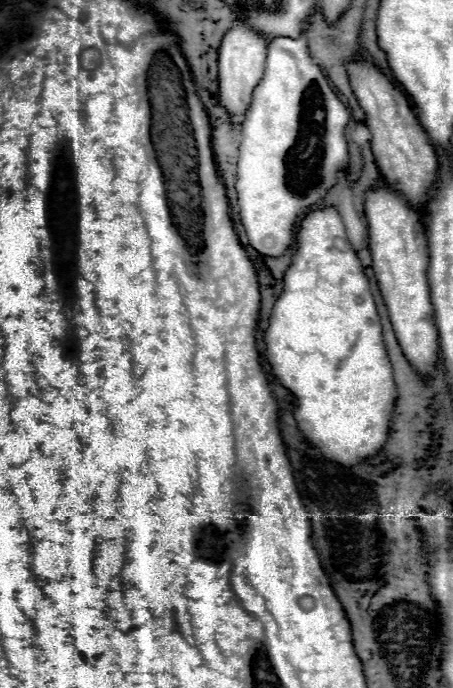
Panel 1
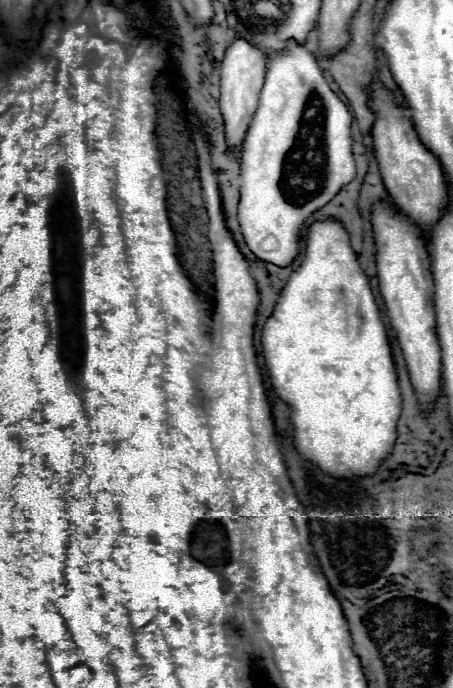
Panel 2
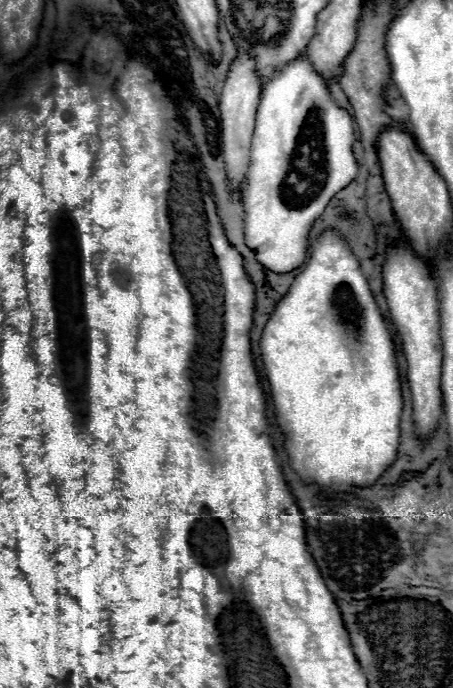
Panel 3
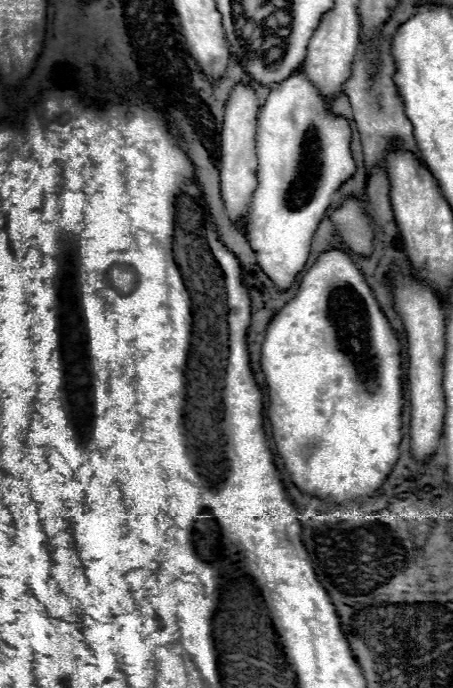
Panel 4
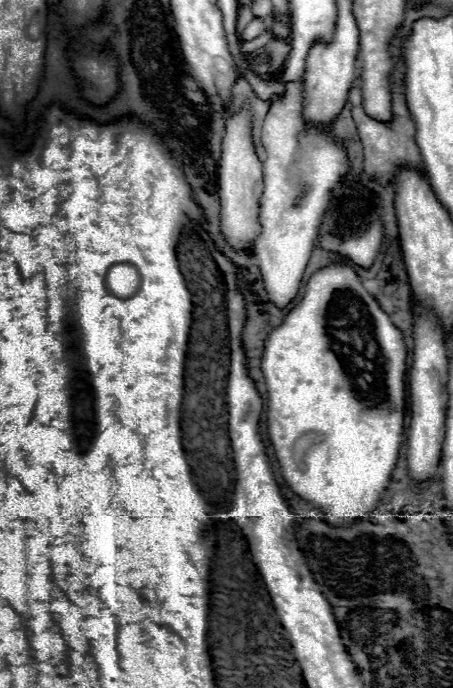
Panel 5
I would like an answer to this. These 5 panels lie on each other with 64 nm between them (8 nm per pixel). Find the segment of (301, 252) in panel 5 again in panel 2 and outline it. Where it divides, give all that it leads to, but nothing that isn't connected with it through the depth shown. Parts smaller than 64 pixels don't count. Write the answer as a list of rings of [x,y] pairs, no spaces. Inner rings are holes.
[[[292,40],[286,52],[270,58],[258,108],[246,134],[244,152],[240,158],[242,186],[238,220],[248,248],[264,262],[280,268],[290,266],[300,256],[300,234],[306,220],[324,204],[328,204],[344,184],[354,180],[354,176],[356,164],[352,154],[352,114],[330,90],[324,72],[318,68],[316,58],[308,52],[308,46],[298,46]]]

